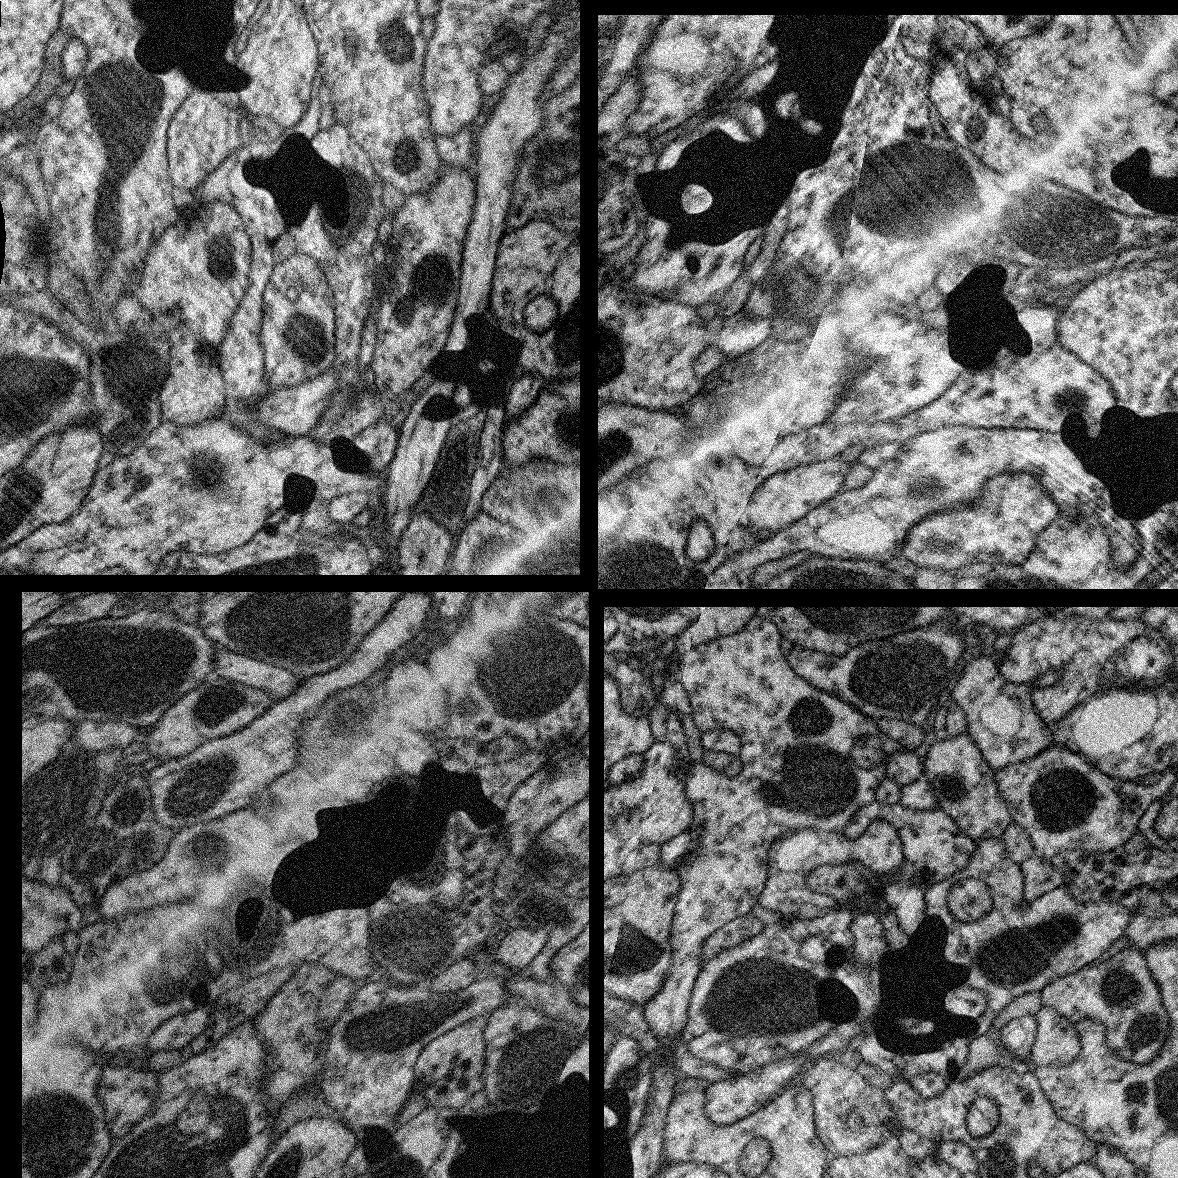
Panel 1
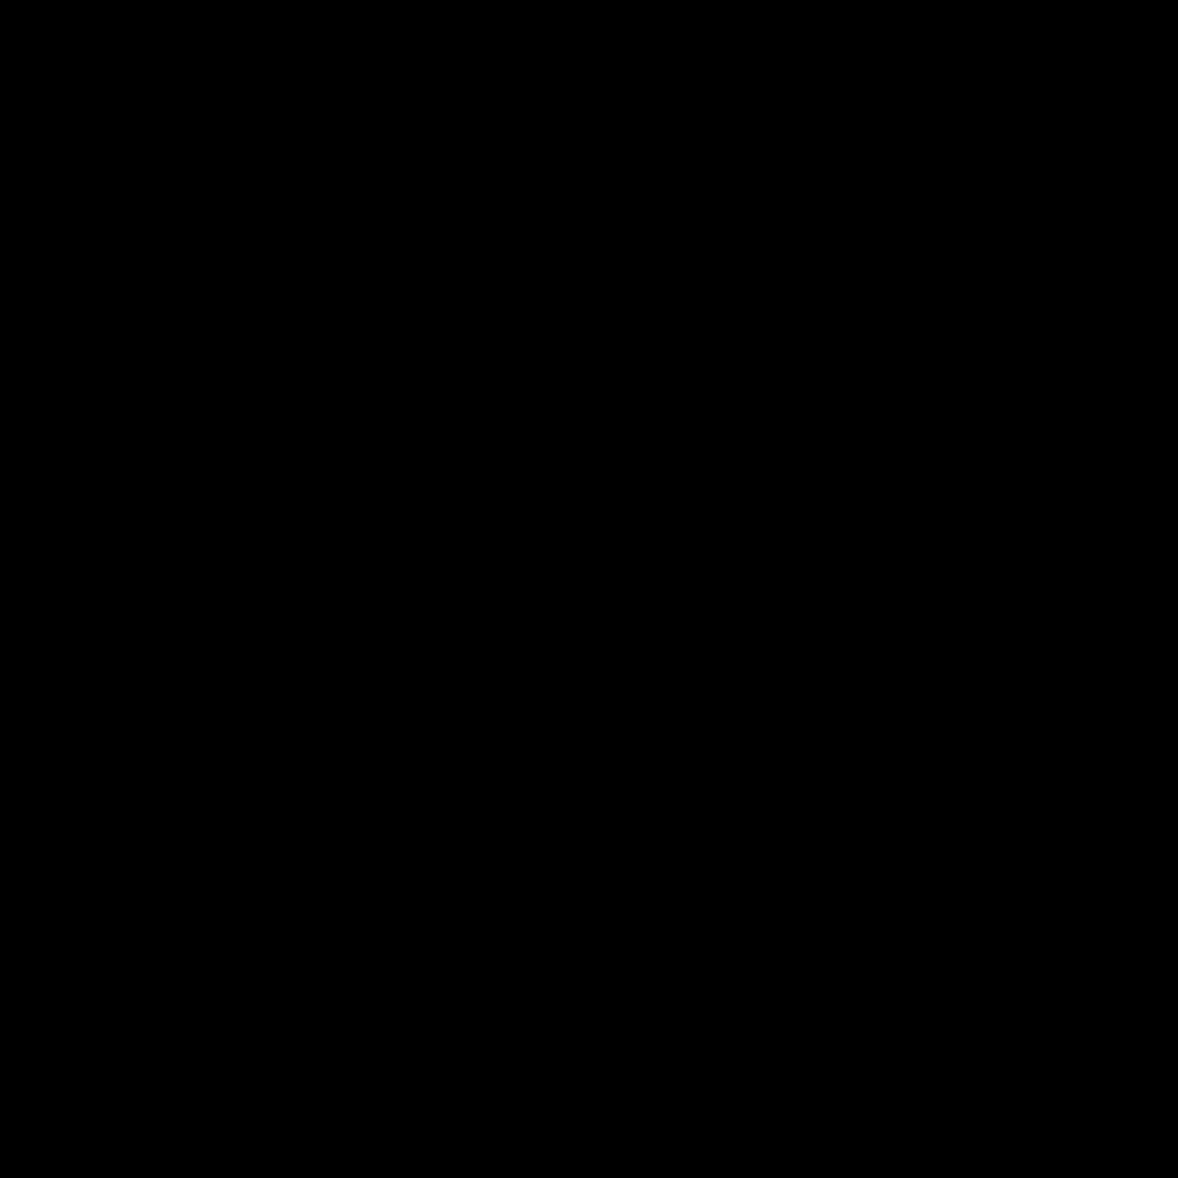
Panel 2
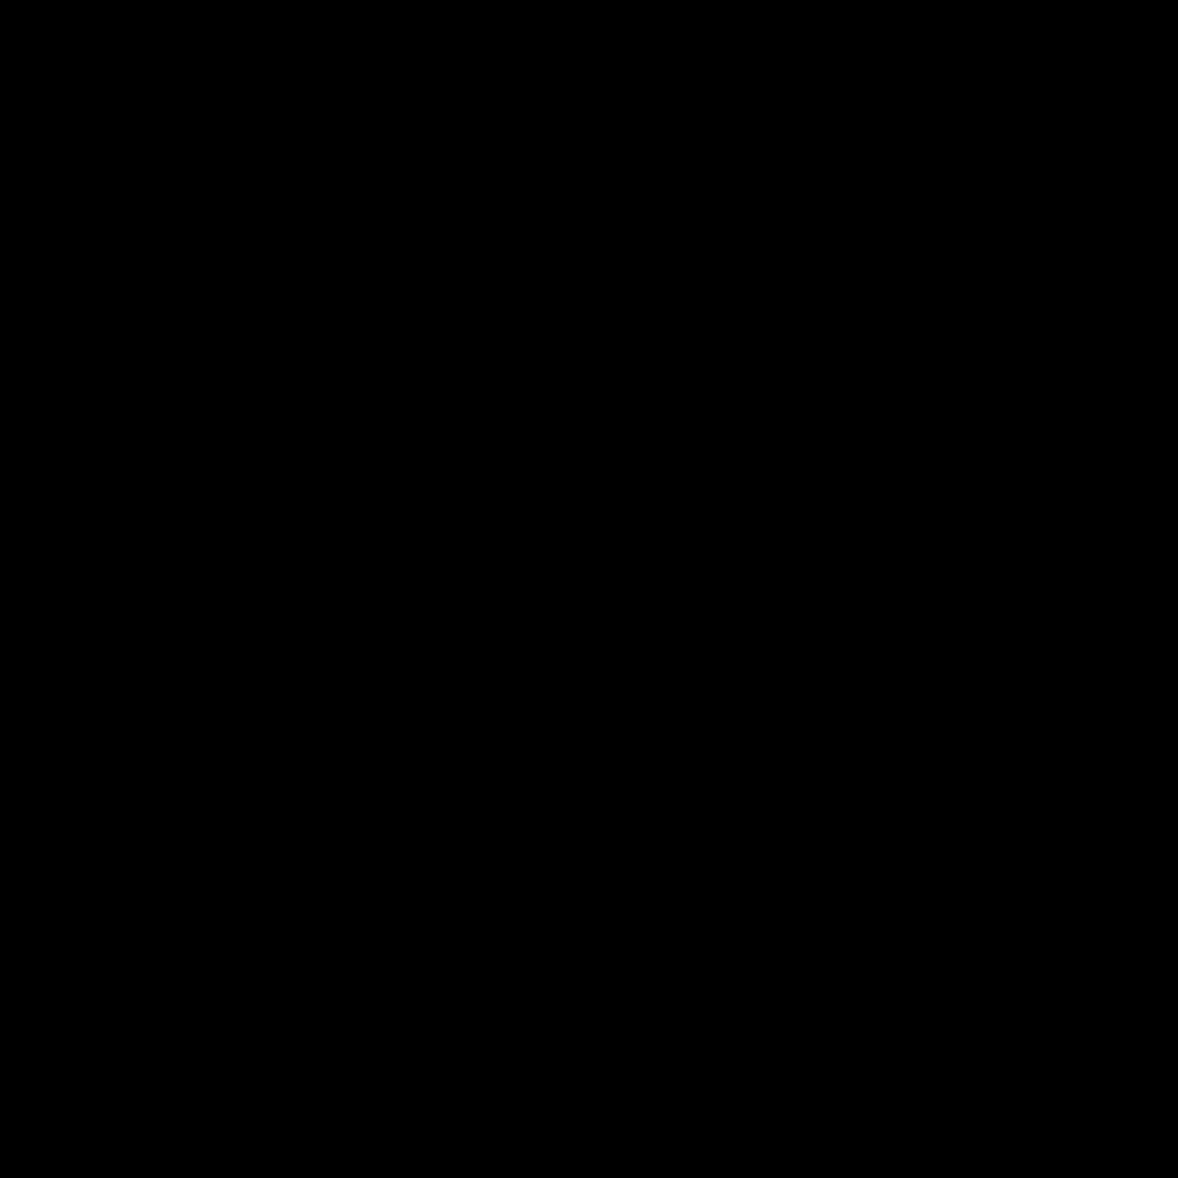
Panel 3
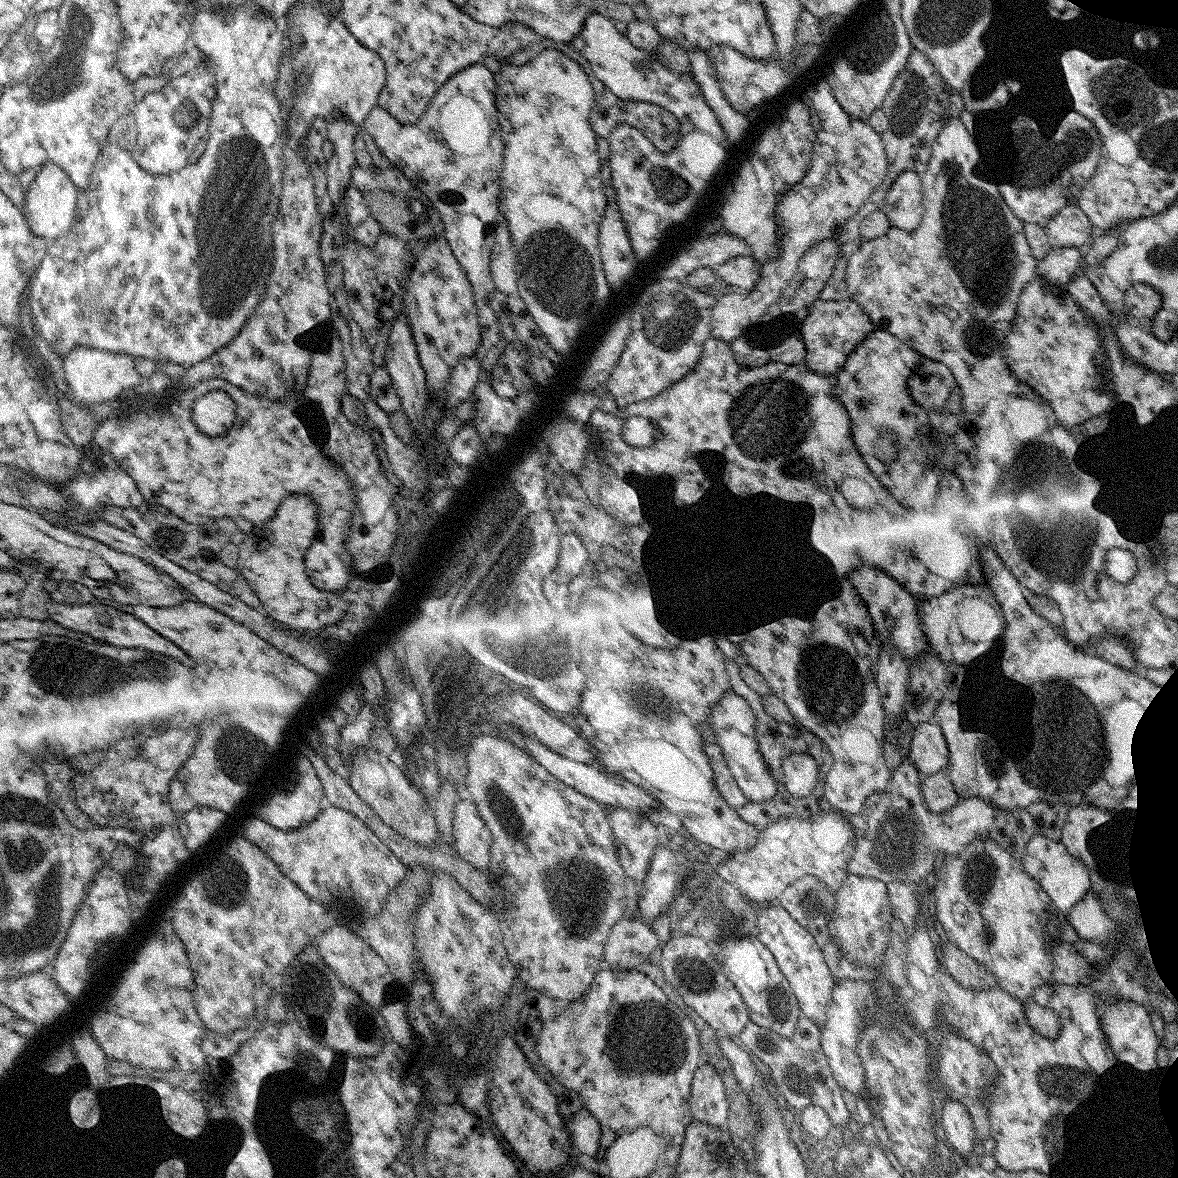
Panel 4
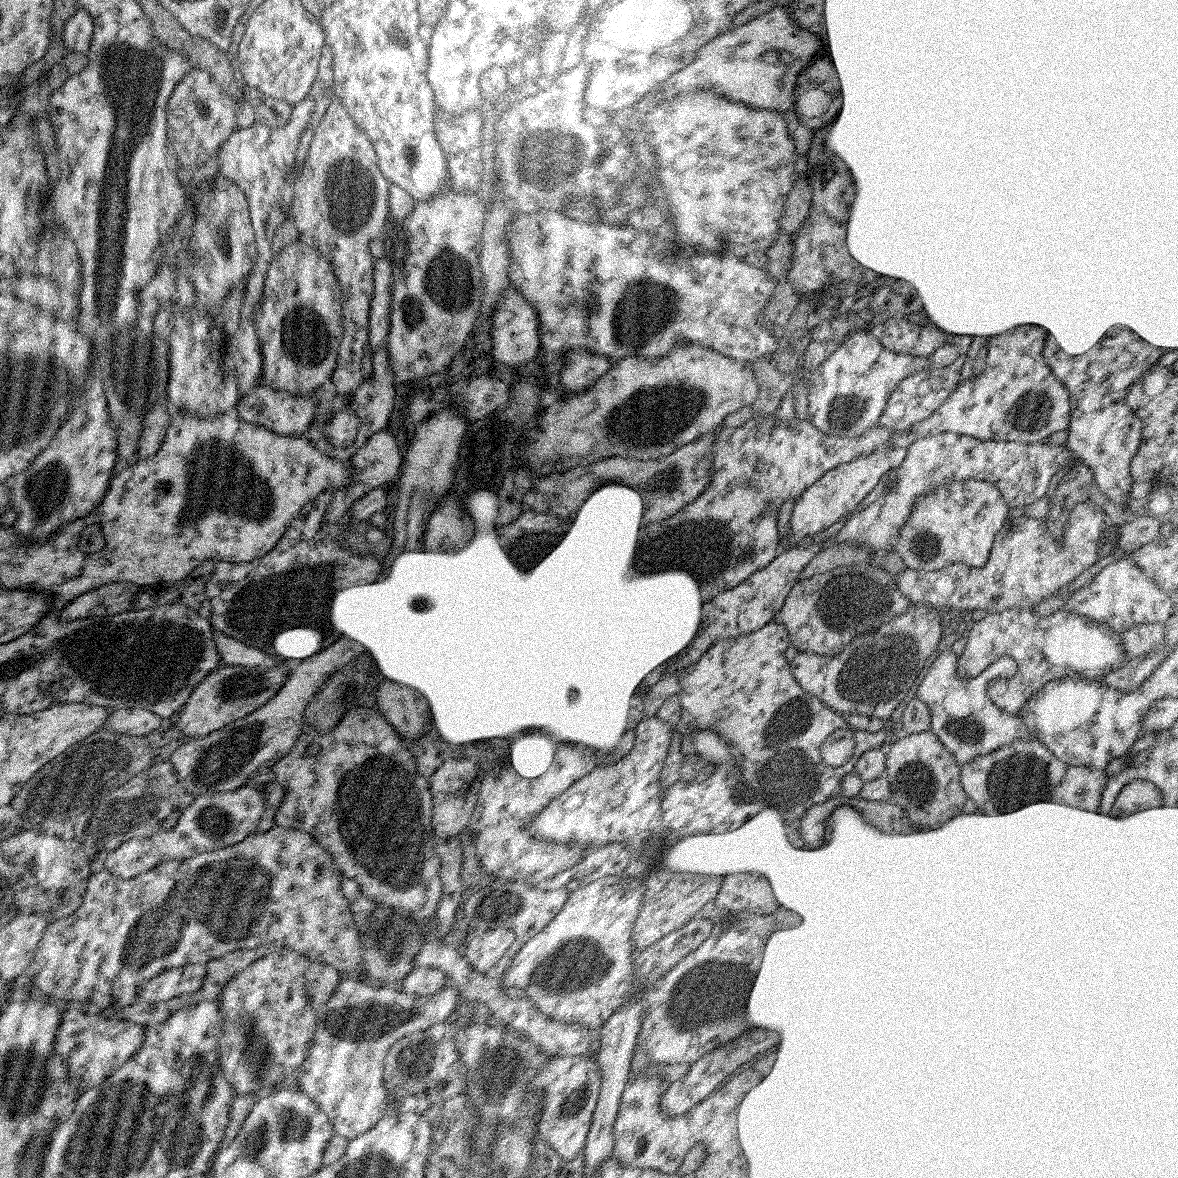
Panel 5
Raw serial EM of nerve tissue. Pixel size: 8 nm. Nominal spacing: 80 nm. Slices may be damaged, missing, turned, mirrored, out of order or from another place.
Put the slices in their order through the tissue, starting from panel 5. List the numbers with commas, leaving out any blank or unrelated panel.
5, 1, 4

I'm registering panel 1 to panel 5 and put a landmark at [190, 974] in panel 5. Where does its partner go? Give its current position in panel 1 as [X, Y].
[212, 1014]

